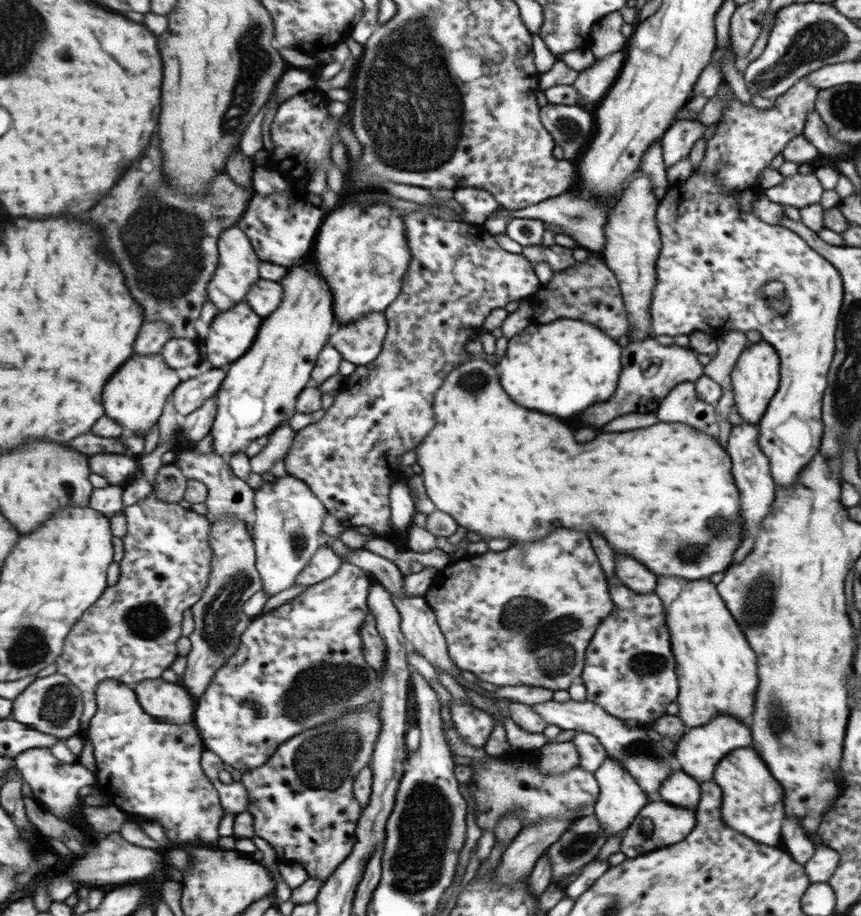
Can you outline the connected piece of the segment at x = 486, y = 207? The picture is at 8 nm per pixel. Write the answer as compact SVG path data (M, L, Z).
M471 187L458 189L455 202L460 204L461 213L468 221L475 224L484 224L488 215L500 208L490 192Z

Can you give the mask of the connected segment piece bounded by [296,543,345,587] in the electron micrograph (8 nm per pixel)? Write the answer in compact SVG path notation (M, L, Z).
M327 543L316 552L316 556L308 564L308 568L300 574L298 584L296 585L310 587L320 584L320 582L336 576L340 572L340 568L344 562L345 560L342 559L342 556L334 550L334 546L331 543Z

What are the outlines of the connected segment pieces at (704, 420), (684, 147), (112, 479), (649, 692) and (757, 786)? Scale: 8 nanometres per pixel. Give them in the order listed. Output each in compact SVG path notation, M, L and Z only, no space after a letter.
M694 382L677 384L659 404L656 416L658 422L690 424L710 437L720 436L714 406L700 398Z
M680 119L674 122L662 136L663 162L668 168L681 163L689 156L692 147L704 136L706 125L700 121Z
M102 452L90 456L89 461L93 472L104 476L114 486L126 488L143 476L139 458L131 454Z
M616 575L607 579L608 588L614 607L613 614L600 622L590 640L585 653L585 666L580 681L587 690L587 700L600 706L611 716L624 722L628 719L649 726L652 722L665 716L666 708L677 700L678 680L676 680L676 662L672 654L670 629L666 625L664 605L655 593L642 594L634 592Z
M746 746L729 753L730 756L726 755L726 760L722 760L722 768L718 768L718 776L714 776L714 780L718 780L718 786L724 793L724 823L760 844L778 846L780 838L783 837L780 836L780 826L784 826L782 786L757 750L750 750L750 746Z

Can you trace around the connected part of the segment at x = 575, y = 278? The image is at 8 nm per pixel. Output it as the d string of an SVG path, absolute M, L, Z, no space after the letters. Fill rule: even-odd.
M593 252L586 262L577 262L571 268L555 273L555 276L541 285L536 295L529 295L526 300L532 306L532 323L548 324L558 318L590 320L590 324L603 329L615 341L622 336L629 336L632 322L622 297L621 281L614 275L613 269L606 268ZM548 318L548 320L542 320Z

